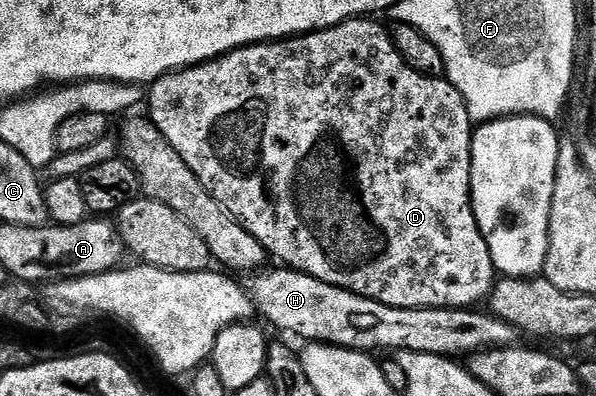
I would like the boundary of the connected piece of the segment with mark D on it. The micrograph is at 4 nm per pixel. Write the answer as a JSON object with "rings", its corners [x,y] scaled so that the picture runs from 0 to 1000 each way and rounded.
{"rings":[[[622,43],[582,48],[572,63],[545,78],[458,109],[428,109],[423,119],[388,129],[369,149],[336,159],[332,169],[314,169],[309,179],[279,189],[275,199],[252,212],[250,298],[297,376],[297,386],[304,386],[317,427],[324,427],[356,497],[413,566],[418,588],[424,588],[424,598],[431,598],[460,652],[463,644],[475,662],[470,667],[508,684],[560,725],[597,735],[601,745],[673,780],[795,778],[809,755],[810,763],[822,758],[834,712],[834,687],[794,530],[794,283],[777,253],[777,237],[748,197],[711,189],[690,167],[663,116],[658,81],[629,56],[636,53]]]}

